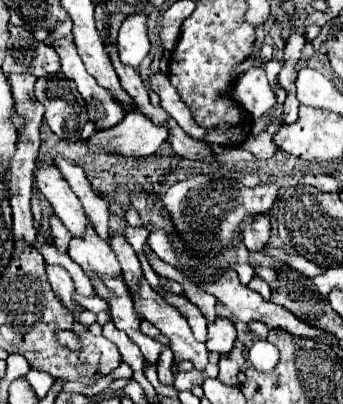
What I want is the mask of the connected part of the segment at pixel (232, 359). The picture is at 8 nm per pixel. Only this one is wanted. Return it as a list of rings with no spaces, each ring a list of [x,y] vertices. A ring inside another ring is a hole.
[[[234,348],[232,354],[226,354],[220,358],[218,366],[220,366],[220,376],[218,380],[228,384],[228,386],[236,386],[238,380],[236,380],[236,374],[242,370],[242,364],[246,362],[246,356],[244,356],[244,350],[242,348]]]

